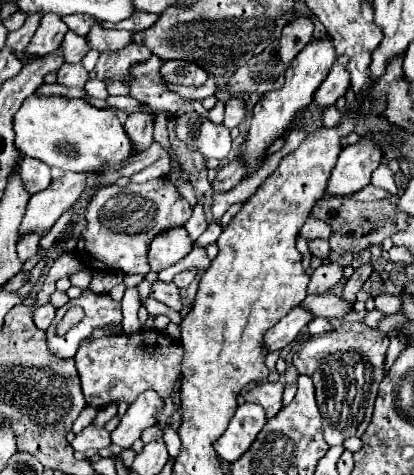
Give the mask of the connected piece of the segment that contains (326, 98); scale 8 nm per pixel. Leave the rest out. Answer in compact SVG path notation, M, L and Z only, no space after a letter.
M336 56L334 66L330 68L328 76L324 78L324 82L318 86L318 90L314 92L314 102L318 106L330 106L334 104L340 96L344 96L350 80L348 80L348 70L346 70L346 56Z

